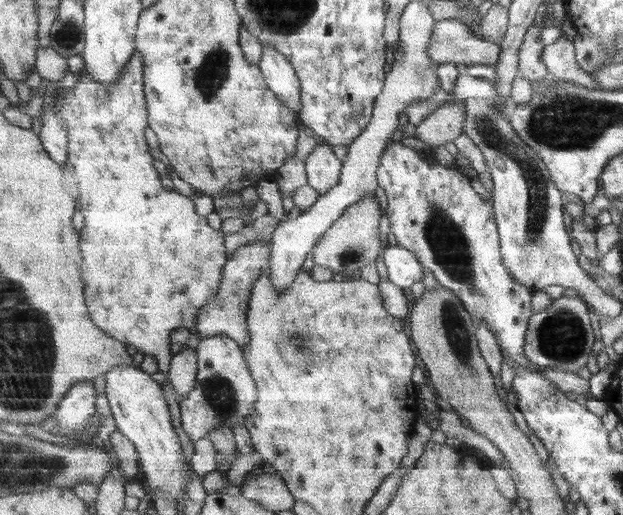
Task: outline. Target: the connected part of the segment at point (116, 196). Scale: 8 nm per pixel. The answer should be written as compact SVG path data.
M136 51L121 79L108 86L90 78L85 71L78 75L80 81L74 88L60 87L58 114L67 124L70 141L68 160L62 167L62 182L68 193L78 199L79 212L86 214L86 226L80 240L84 240L83 278L88 280L88 306L92 308L92 321L109 336L134 346L144 356L154 356L159 360L159 371L166 377L162 383L163 392L171 408L184 458L190 464L195 442L183 429L180 402L167 379L173 358L170 336L178 328L196 327L198 313L219 294L224 265L229 259L226 234L212 228L208 217L196 212L194 197L184 196L175 190L168 191L160 182L160 174L154 167L156 158L144 137L144 130L149 127L144 55Z

